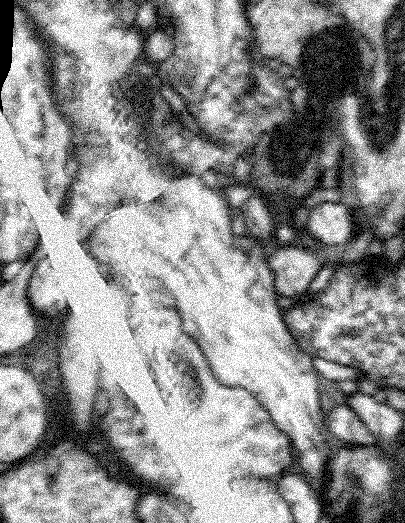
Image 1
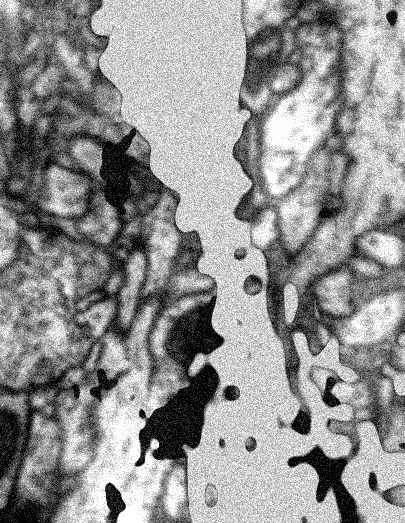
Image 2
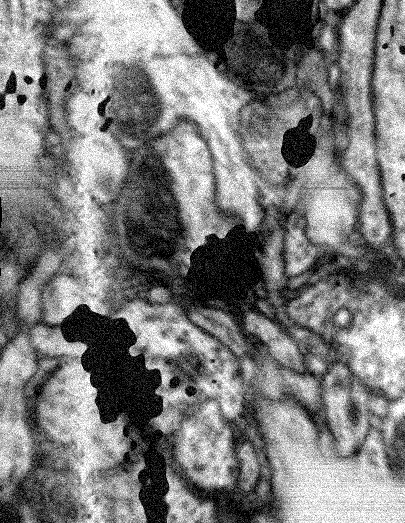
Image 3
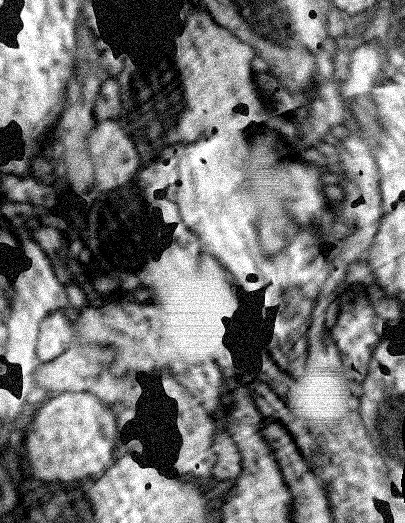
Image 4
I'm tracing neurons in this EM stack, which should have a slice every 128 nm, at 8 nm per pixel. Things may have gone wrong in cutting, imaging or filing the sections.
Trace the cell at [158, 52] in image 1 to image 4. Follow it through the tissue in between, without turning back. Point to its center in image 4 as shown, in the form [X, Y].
[107, 106]

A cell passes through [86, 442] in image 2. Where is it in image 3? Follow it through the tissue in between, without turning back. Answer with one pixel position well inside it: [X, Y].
[345, 403]

